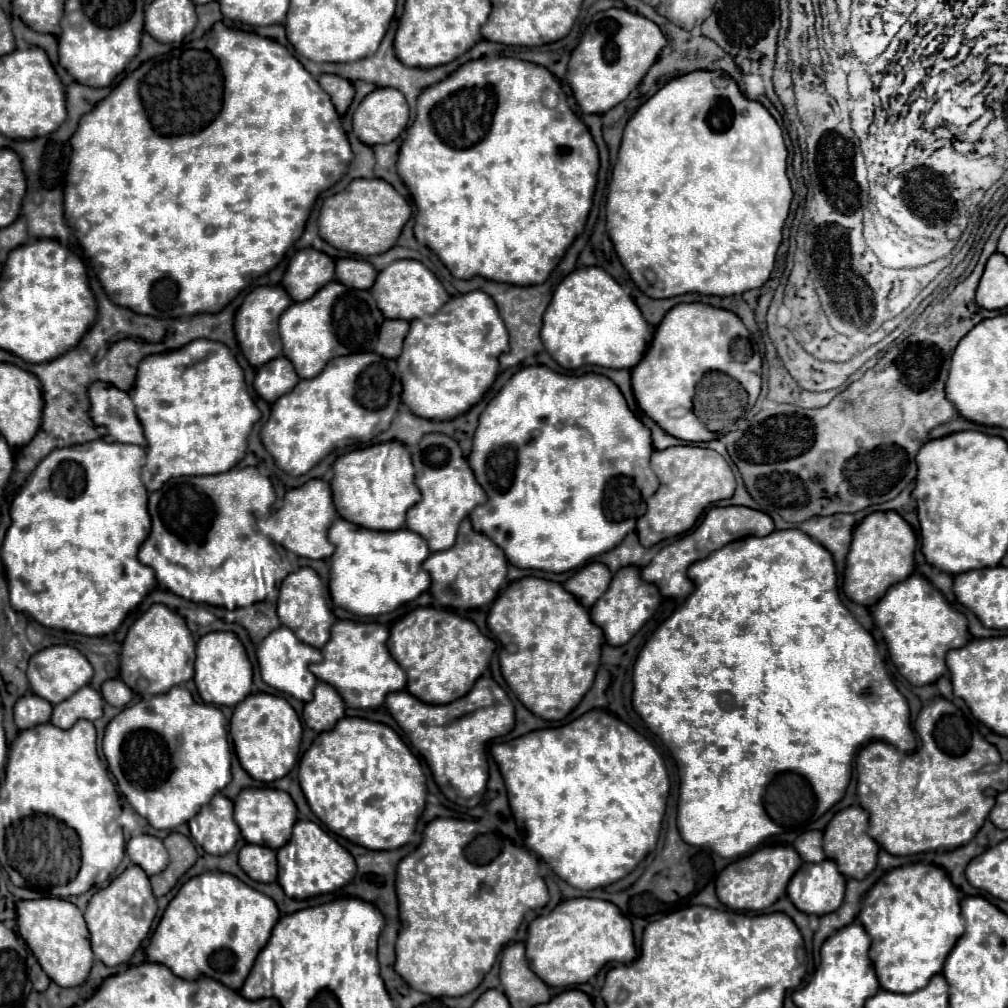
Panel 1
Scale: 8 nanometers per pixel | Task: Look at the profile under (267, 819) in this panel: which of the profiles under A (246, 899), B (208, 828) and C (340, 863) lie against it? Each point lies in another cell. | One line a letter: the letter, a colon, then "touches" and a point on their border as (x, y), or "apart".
A: apart
B: touches (235, 820)
C: touches (289, 837)

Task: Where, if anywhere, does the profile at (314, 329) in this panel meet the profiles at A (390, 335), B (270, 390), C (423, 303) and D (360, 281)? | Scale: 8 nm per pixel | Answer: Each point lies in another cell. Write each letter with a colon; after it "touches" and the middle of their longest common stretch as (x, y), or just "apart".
A: touches (377, 335)
B: touches (293, 366)
C: touches (376, 304)
D: touches (350, 287)

